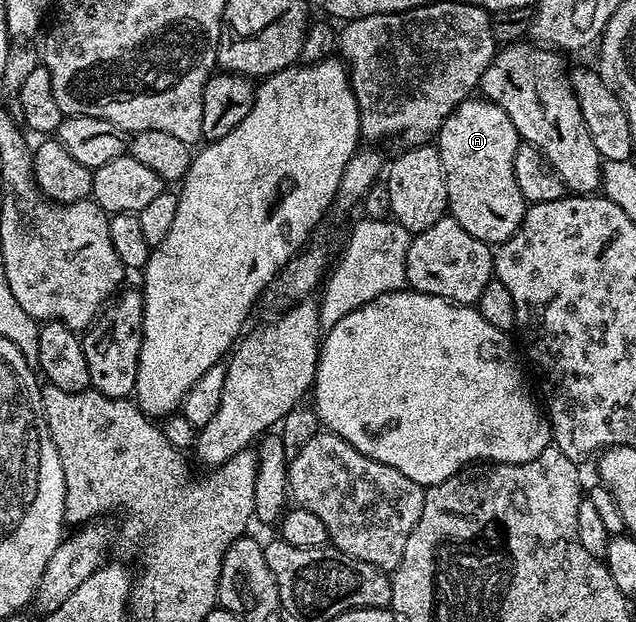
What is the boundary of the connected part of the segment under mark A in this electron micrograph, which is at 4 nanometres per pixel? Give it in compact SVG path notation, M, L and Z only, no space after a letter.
M486 99L462 101L444 119L437 134L437 148L441 155L441 167L447 177L447 207L469 235L498 247L519 230L528 202L517 187L517 175L513 175L513 155L521 143L519 133L513 127L509 115Z

